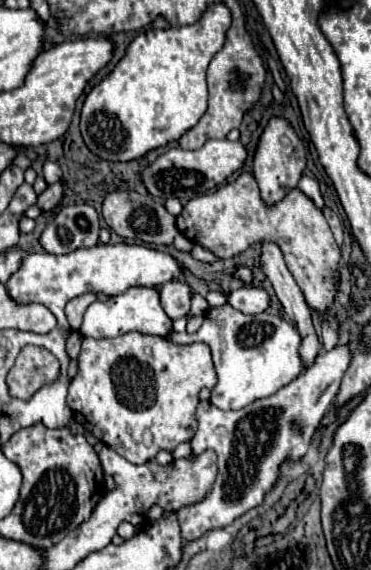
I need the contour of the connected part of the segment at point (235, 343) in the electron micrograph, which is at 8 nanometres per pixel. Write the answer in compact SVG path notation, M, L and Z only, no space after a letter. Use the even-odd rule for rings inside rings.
M221 305L207 311L205 321L197 333L189 335L171 331L167 339L177 345L203 341L211 347L217 371L217 385L211 391L211 403L219 409L243 409L257 399L269 397L299 377L305 369L305 363L299 355L301 335L291 321L283 319L283 315L245 315L231 305Z

